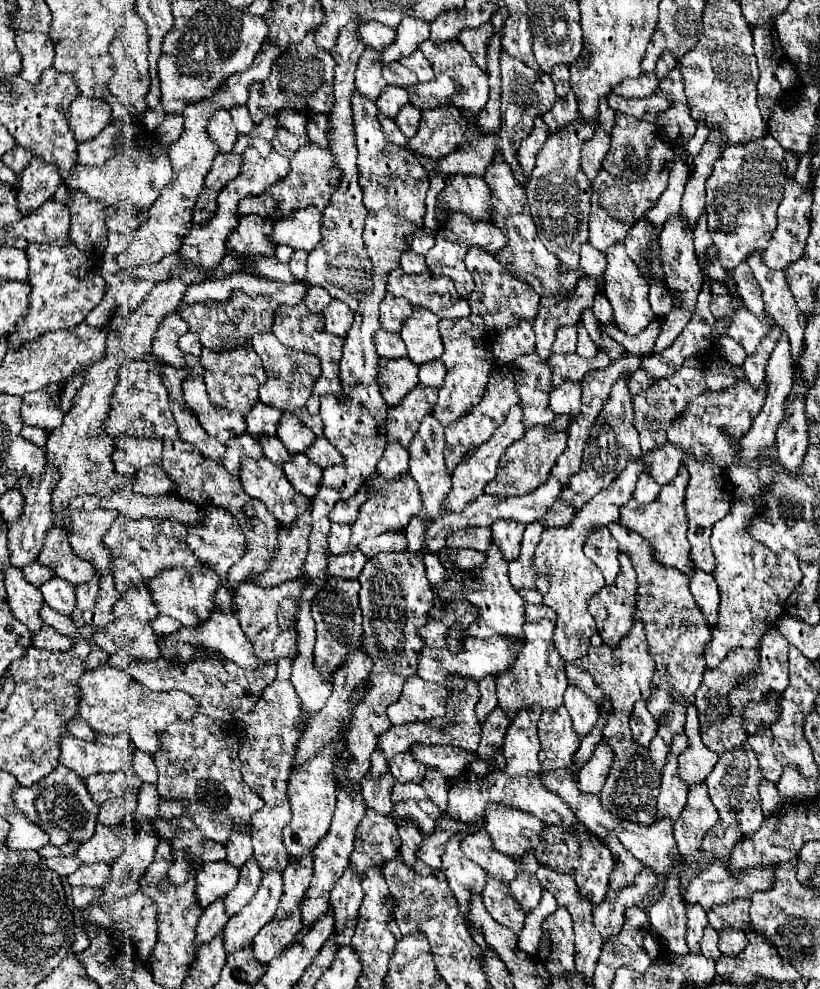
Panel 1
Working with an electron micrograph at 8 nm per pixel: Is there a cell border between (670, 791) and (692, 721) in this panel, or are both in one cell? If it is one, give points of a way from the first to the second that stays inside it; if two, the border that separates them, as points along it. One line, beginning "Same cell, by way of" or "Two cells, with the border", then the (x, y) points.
Two cells, with the border (684, 732), (686, 738), (688, 738), (688, 745), (678, 756), (677, 775), (688, 787)

